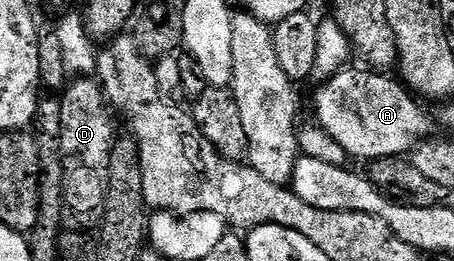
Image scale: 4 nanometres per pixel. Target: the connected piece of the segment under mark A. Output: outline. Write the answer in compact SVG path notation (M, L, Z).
M347 67L342 72L331 77L329 81L319 84L318 94L314 97L314 113L318 116L317 124L324 130L324 132L332 139L336 139L336 143L340 143L340 147L344 147L344 151L351 158L354 157L366 157L365 159L373 159L376 157L401 157L409 154L413 150L415 145L419 145L424 140L427 140L431 136L430 133L430 121L432 125L432 117L425 113L420 106L417 105L419 102L416 100L415 94L411 93L406 88L405 84L401 80L395 79L393 81L390 75L387 75L382 71L371 71L369 68L361 67L362 69L354 69L355 67Z

